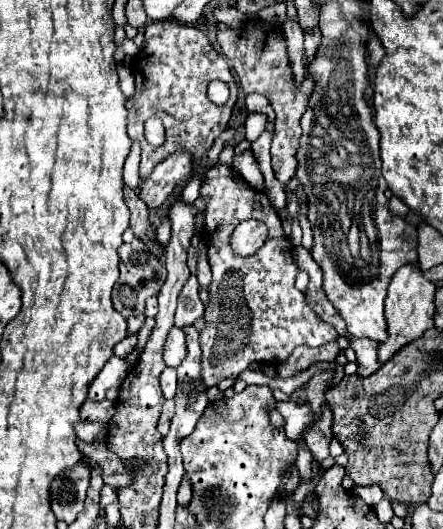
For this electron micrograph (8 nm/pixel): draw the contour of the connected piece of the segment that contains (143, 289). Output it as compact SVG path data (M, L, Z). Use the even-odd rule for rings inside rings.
M133 239L133 243L129 245L123 243L119 247L119 255L121 255L121 275L113 287L113 305L127 319L127 317L143 313L147 297L157 295L157 291L163 287L167 279L167 271L141 239Z

